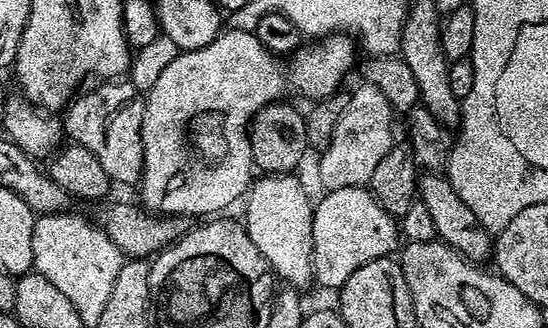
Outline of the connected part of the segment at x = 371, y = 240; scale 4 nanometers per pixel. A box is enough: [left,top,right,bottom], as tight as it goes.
[313,187,401,290]

